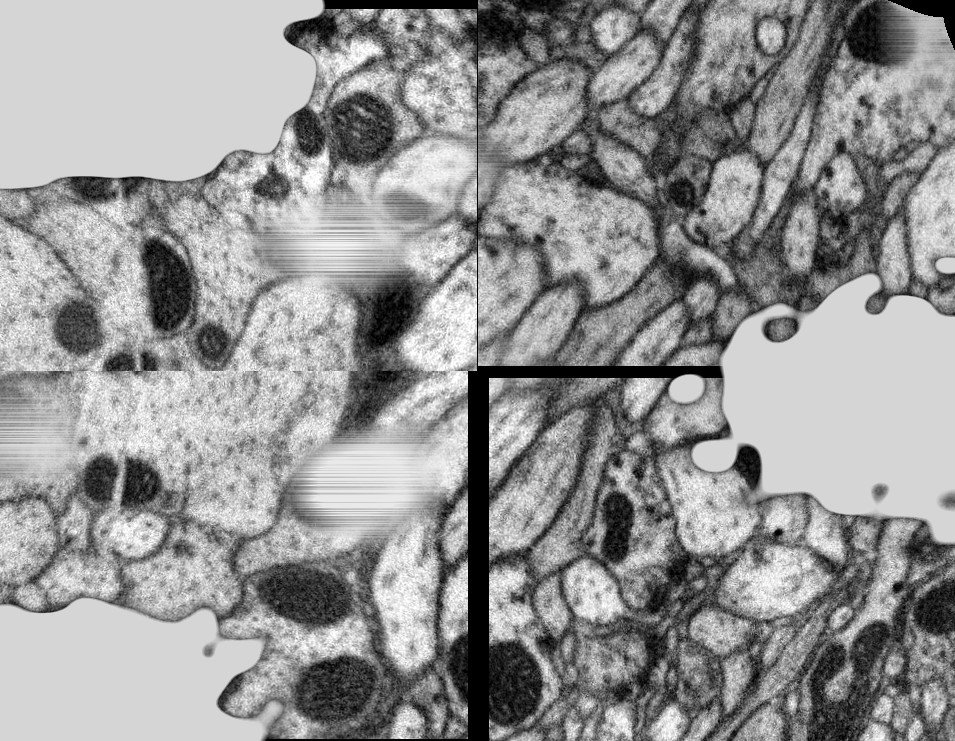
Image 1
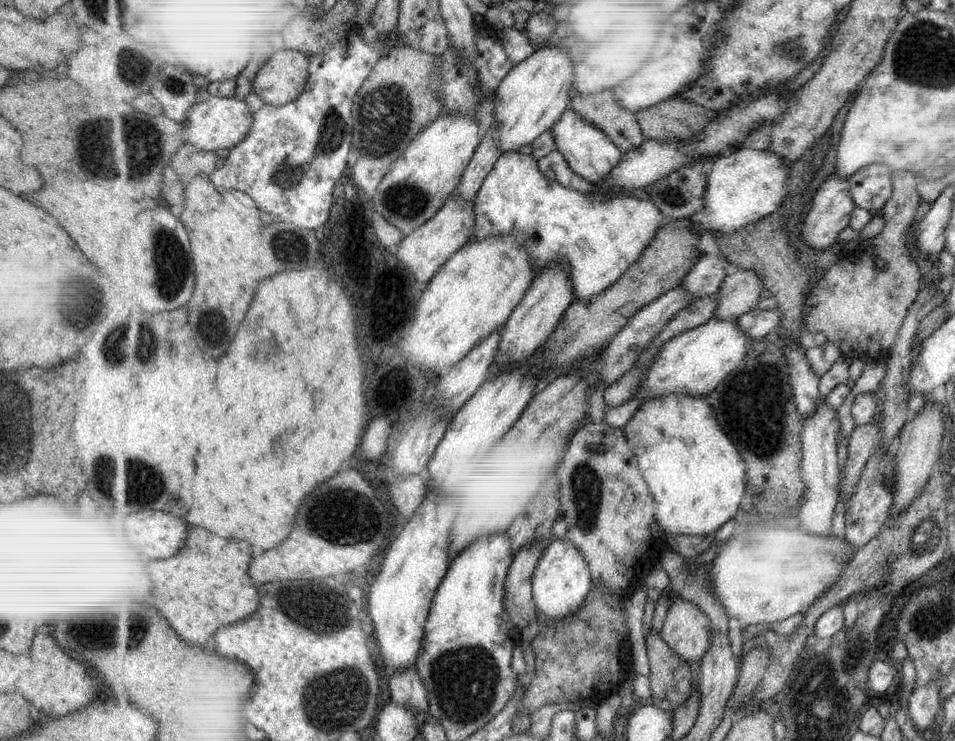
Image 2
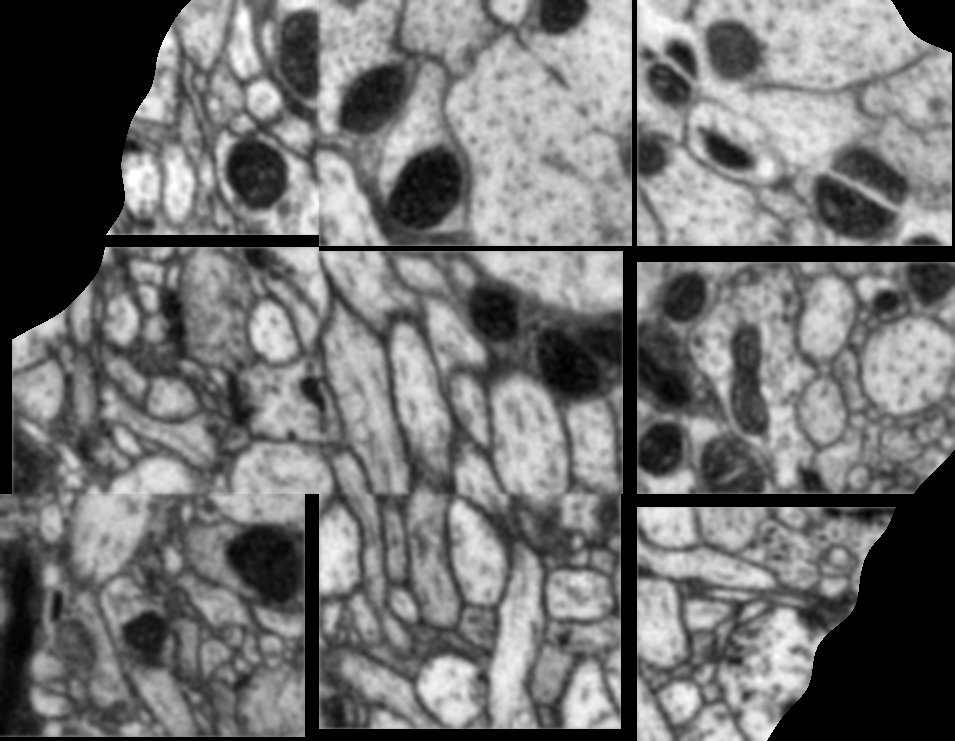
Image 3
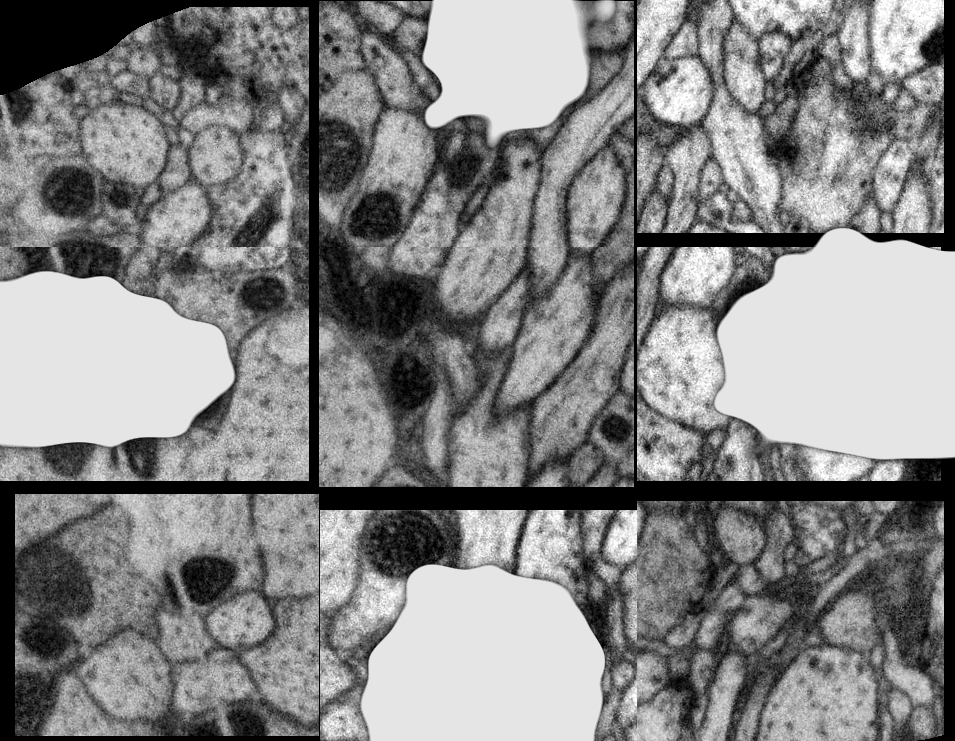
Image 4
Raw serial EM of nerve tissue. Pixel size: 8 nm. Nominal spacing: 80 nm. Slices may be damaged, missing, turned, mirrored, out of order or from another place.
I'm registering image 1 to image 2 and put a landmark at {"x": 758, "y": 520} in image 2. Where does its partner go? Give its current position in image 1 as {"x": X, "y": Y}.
{"x": 773, "y": 537}

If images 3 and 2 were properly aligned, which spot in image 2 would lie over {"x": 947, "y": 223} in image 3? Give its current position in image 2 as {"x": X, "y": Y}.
{"x": 95, "y": 72}

